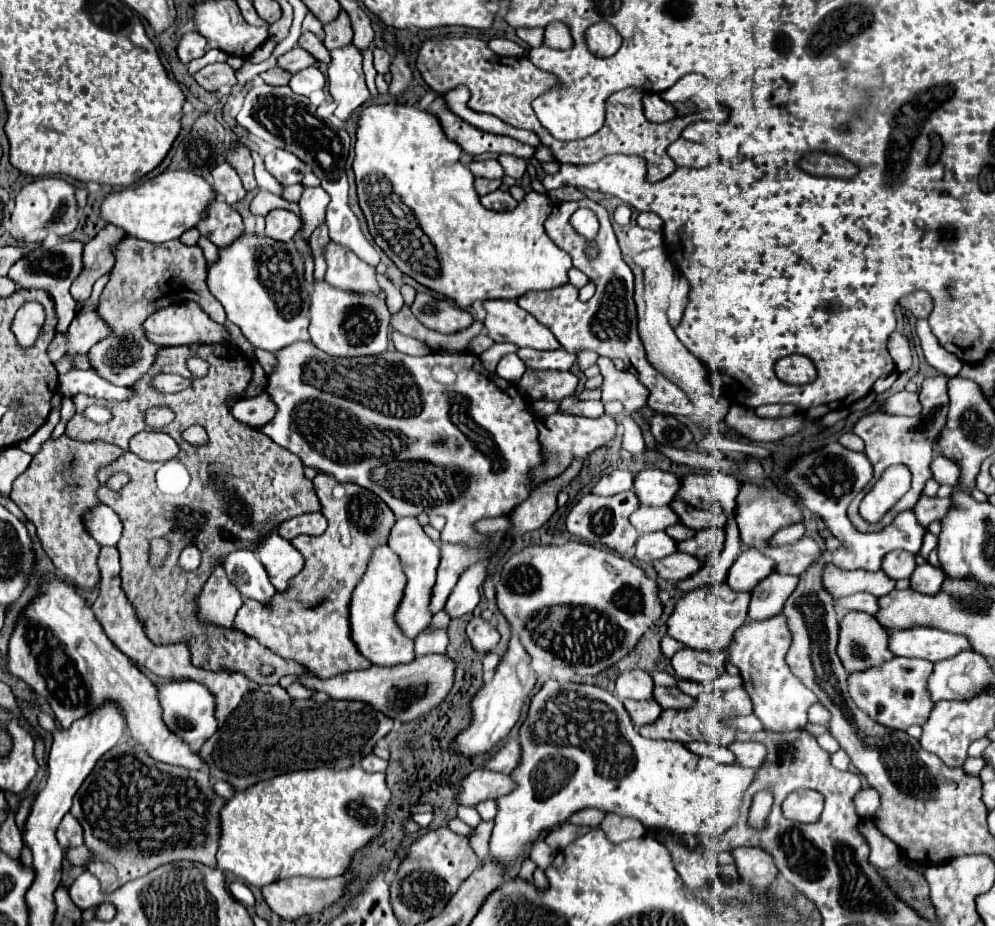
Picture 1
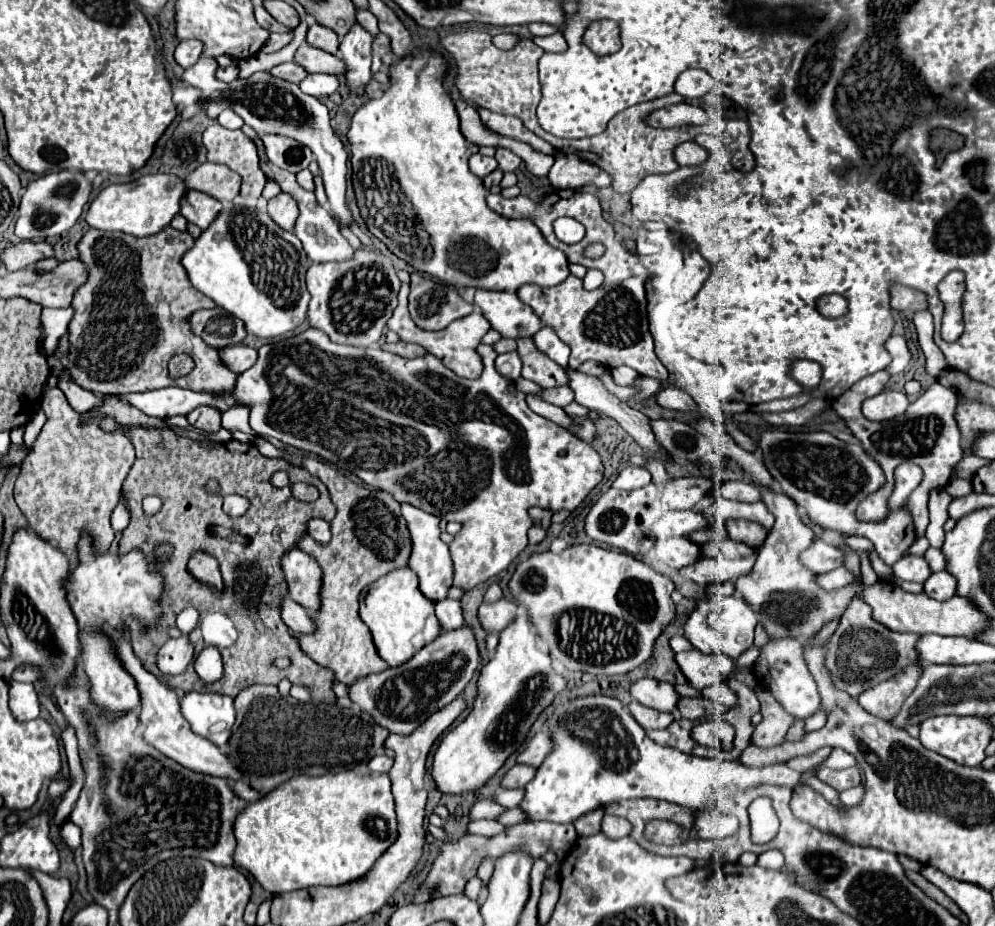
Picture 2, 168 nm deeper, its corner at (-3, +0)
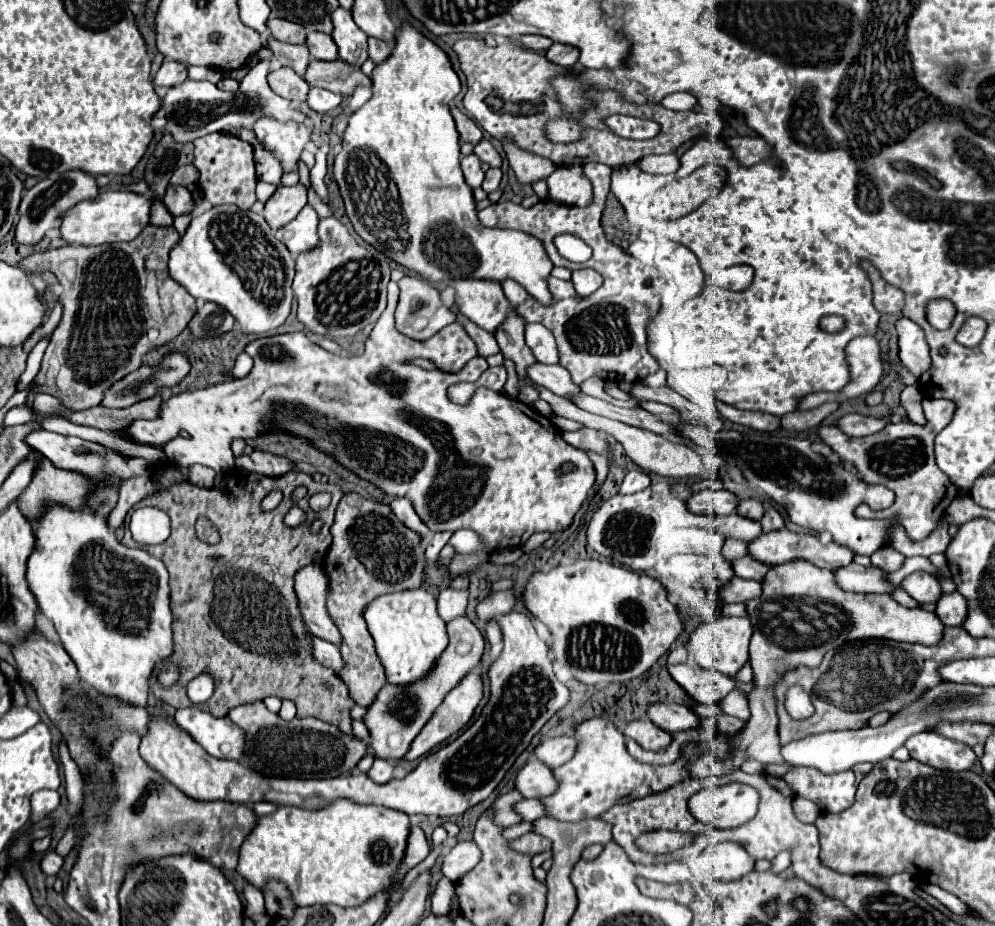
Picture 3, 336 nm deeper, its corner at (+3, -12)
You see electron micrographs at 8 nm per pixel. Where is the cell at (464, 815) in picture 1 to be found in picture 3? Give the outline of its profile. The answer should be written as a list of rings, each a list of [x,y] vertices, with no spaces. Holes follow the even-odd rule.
[[[509,790],[507,794],[499,796],[499,798],[489,806],[491,818],[493,818],[493,822],[495,822],[497,826],[505,828],[505,826],[513,826],[513,824],[519,824],[519,822],[521,822],[521,816],[519,816],[519,814],[515,814],[515,812],[513,812],[513,808],[511,808],[517,800],[521,800],[519,792]]]

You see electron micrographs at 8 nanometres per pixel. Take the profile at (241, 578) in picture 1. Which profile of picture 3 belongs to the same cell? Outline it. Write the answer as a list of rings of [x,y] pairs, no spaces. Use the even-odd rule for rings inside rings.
[[[309,636],[309,644],[311,644],[311,652],[313,652],[313,658],[331,668],[331,670],[341,670],[343,662],[341,662],[341,656],[339,656],[339,648],[327,640],[321,640],[317,636]]]

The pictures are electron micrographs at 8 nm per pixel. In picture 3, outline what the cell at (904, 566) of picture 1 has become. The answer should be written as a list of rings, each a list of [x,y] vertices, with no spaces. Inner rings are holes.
[[[913,572],[913,574],[909,574],[901,582],[901,588],[911,598],[915,598],[917,602],[935,602],[941,596],[939,582],[931,574],[927,574],[927,572]]]

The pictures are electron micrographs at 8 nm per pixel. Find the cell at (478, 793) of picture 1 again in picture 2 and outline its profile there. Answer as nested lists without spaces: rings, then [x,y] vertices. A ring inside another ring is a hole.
[[[515,764],[515,766],[505,774],[505,778],[501,780],[501,786],[503,786],[503,788],[525,788],[525,784],[527,784],[529,780],[533,780],[535,770],[537,770],[537,768],[527,766],[527,764]]]

